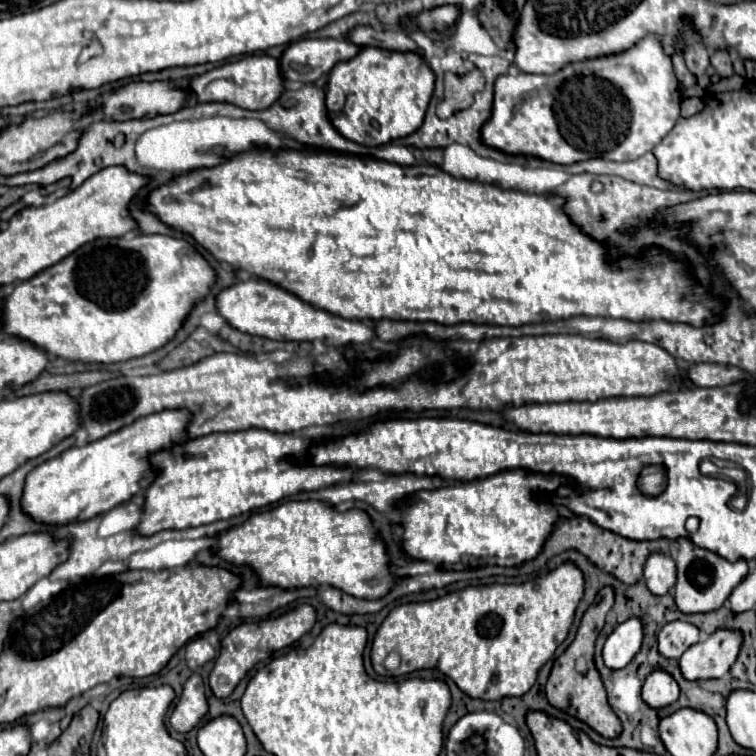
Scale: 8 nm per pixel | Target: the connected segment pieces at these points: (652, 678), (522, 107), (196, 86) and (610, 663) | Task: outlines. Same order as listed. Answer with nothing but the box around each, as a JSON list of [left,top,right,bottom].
[[643,670,679,708],[481,34,681,164],[187,56,283,110],[603,618,643,670]]

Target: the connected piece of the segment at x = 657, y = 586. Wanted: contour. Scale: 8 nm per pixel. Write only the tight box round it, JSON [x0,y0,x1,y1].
[645,554,677,596]

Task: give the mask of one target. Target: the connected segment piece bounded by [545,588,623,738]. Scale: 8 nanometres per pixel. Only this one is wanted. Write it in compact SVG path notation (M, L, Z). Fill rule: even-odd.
M603 588L597 594L595 602L585 612L579 632L577 632L575 640L571 642L571 646L555 660L549 680L547 680L547 686L545 686L547 700L553 708L557 708L561 712L575 712L575 718L583 720L587 726L591 726L603 738L617 738L623 730L621 720L615 716L615 712L611 710L611 706L607 702L607 692L603 688L601 676L599 676L595 662L593 662L595 640L605 624L605 614L611 610L611 606L613 606L613 588Z

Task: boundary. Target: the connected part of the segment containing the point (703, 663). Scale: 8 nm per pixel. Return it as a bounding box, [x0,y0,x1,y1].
[679,630,741,680]

